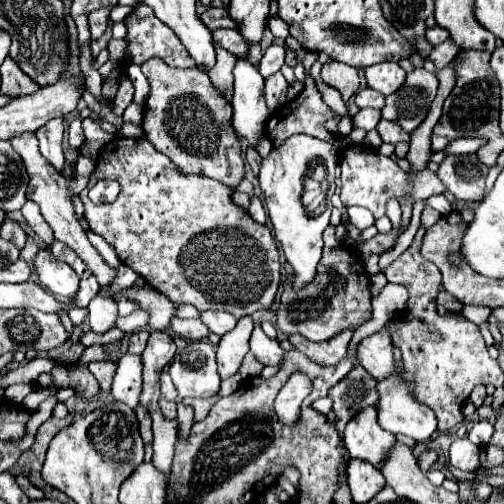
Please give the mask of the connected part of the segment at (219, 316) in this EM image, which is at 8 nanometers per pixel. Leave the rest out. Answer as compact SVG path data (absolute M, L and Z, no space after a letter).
M202 312L202 318L200 318L214 334L218 336L224 336L226 332L232 330L232 326L238 324L238 318L234 318L232 314L228 312Z

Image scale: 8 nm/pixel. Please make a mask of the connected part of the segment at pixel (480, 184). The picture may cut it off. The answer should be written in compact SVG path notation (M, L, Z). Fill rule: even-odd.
M450 154L438 170L438 176L448 190L458 200L466 202L480 202L484 198L486 174L488 166L484 166L476 154Z

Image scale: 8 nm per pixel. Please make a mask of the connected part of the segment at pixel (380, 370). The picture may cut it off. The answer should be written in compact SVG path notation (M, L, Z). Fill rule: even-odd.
M382 328L380 332L364 338L358 346L358 362L372 374L378 382L386 380L394 372L394 354L390 330Z

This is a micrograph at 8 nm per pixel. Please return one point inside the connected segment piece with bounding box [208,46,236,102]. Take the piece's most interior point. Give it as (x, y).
(221, 75)

